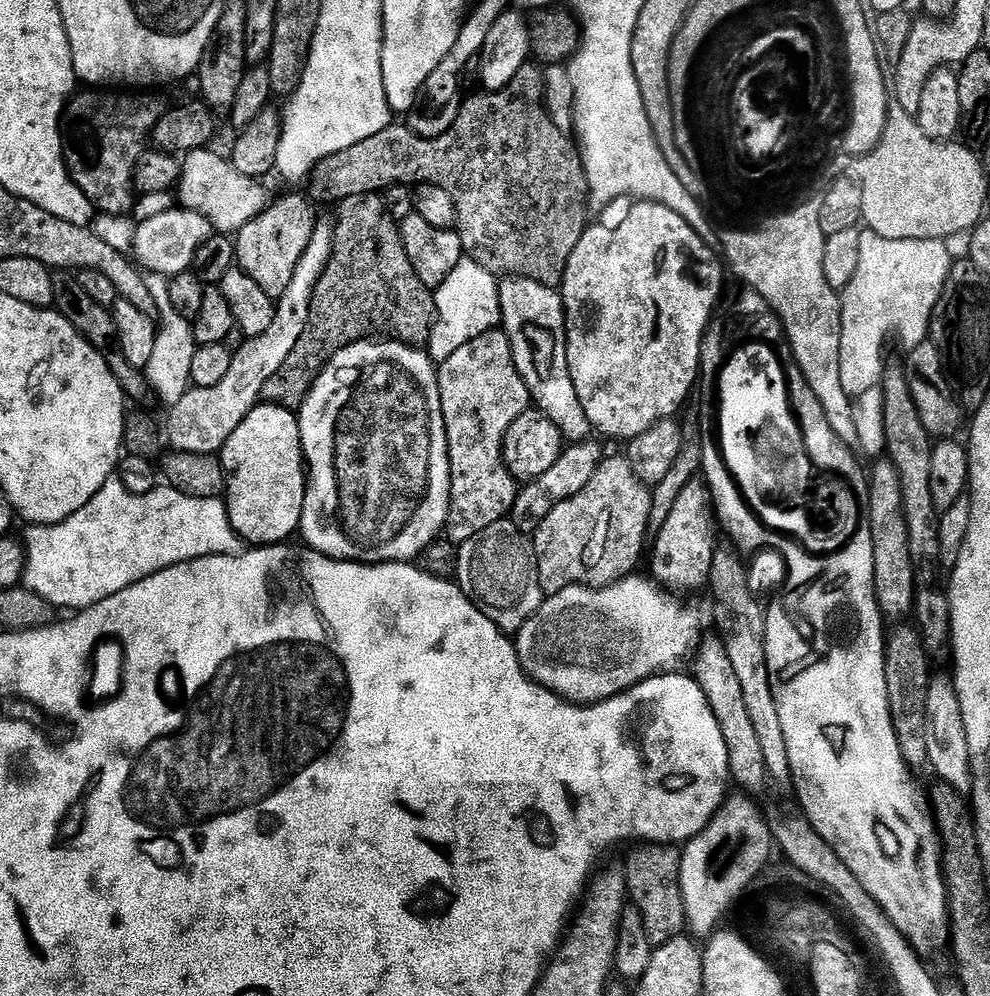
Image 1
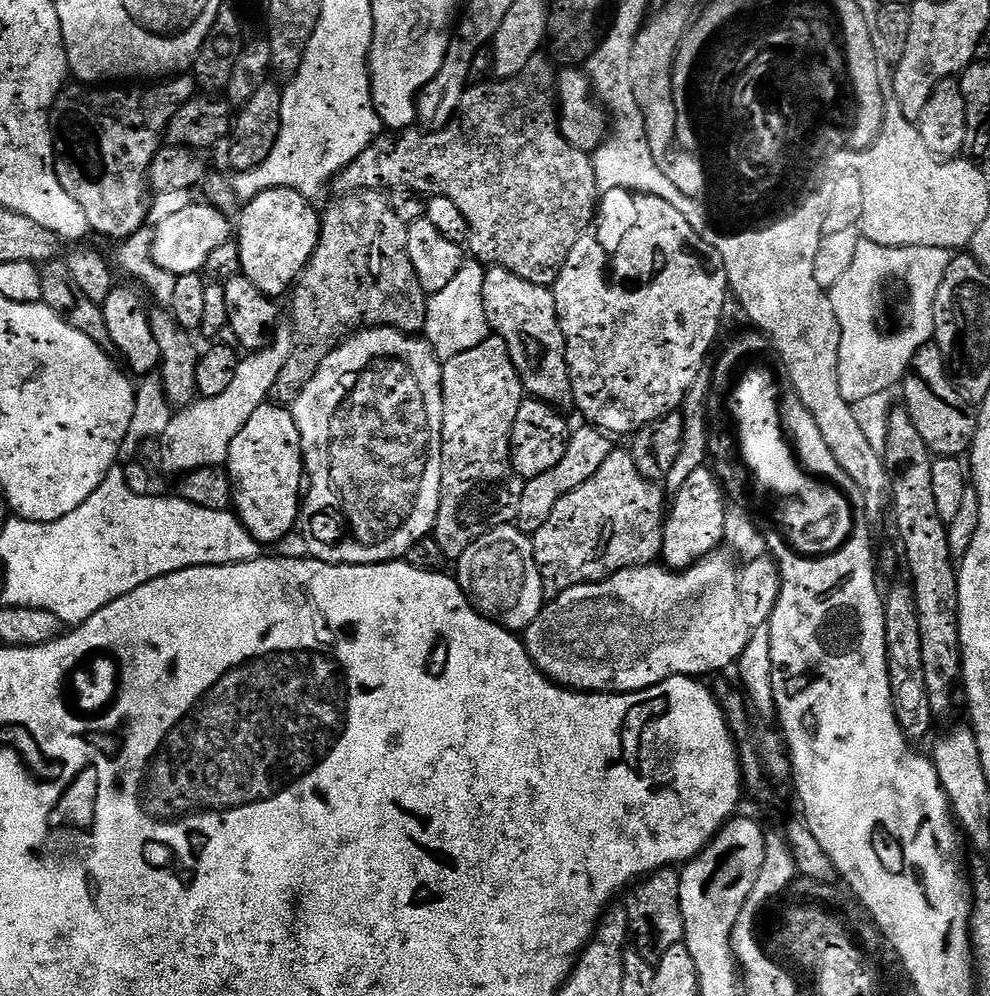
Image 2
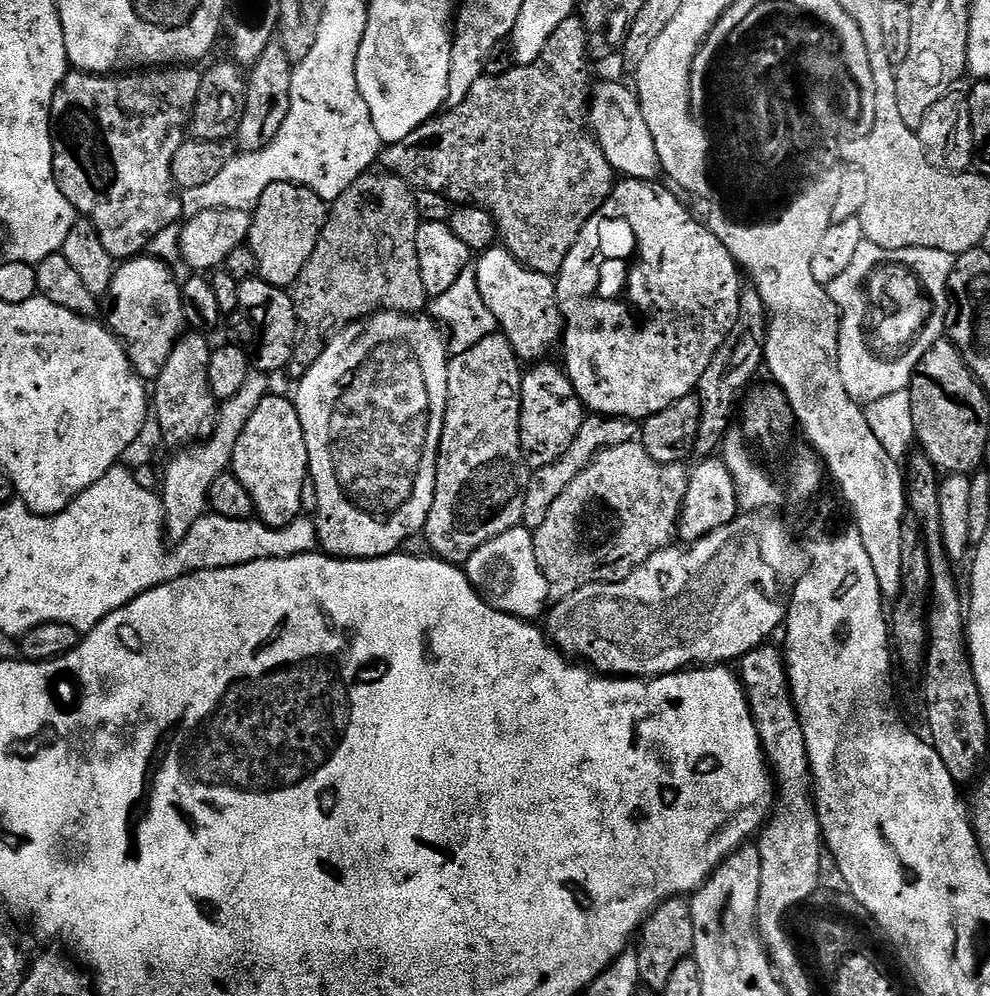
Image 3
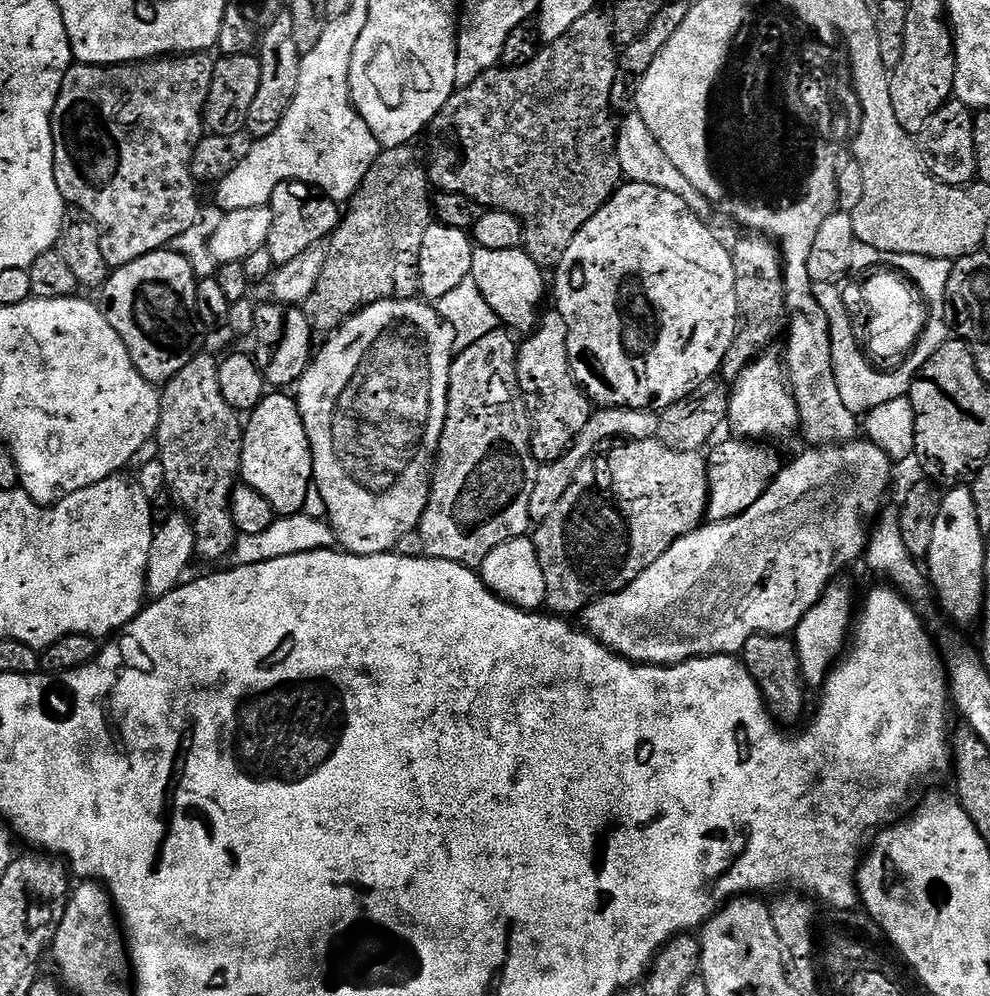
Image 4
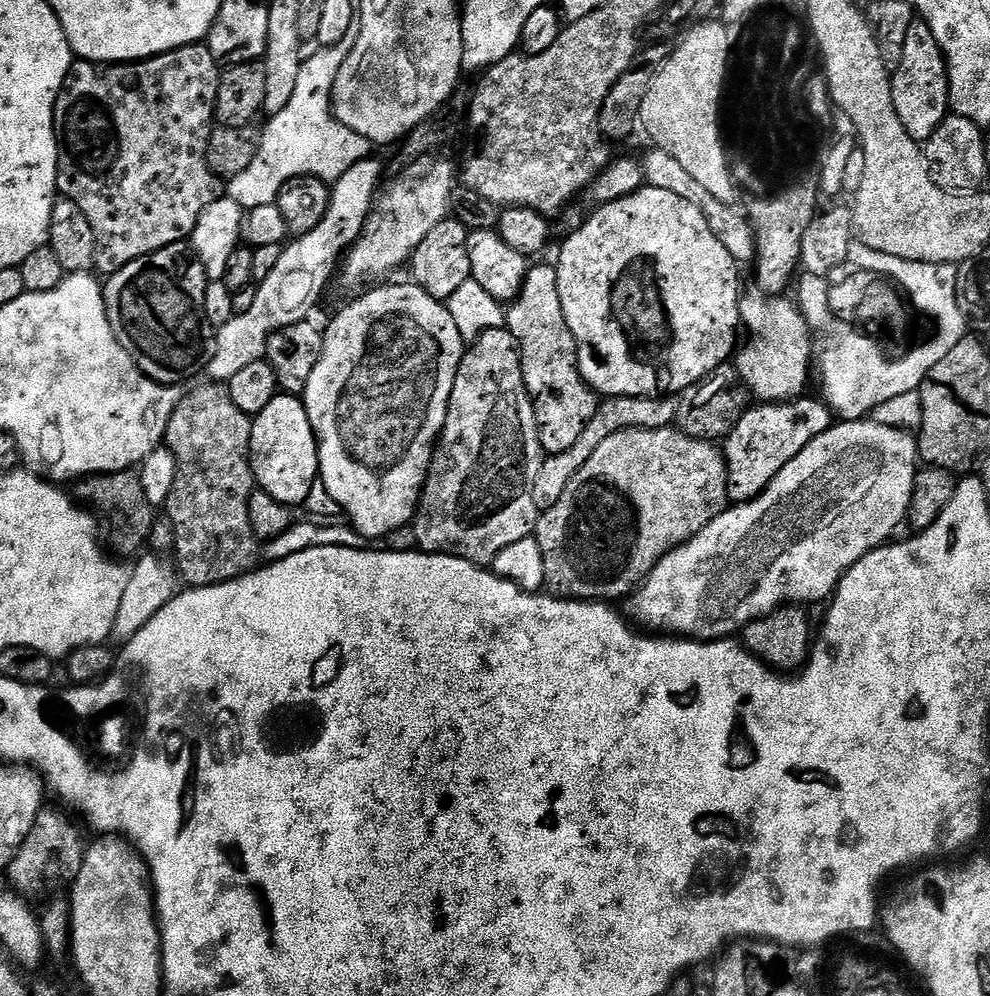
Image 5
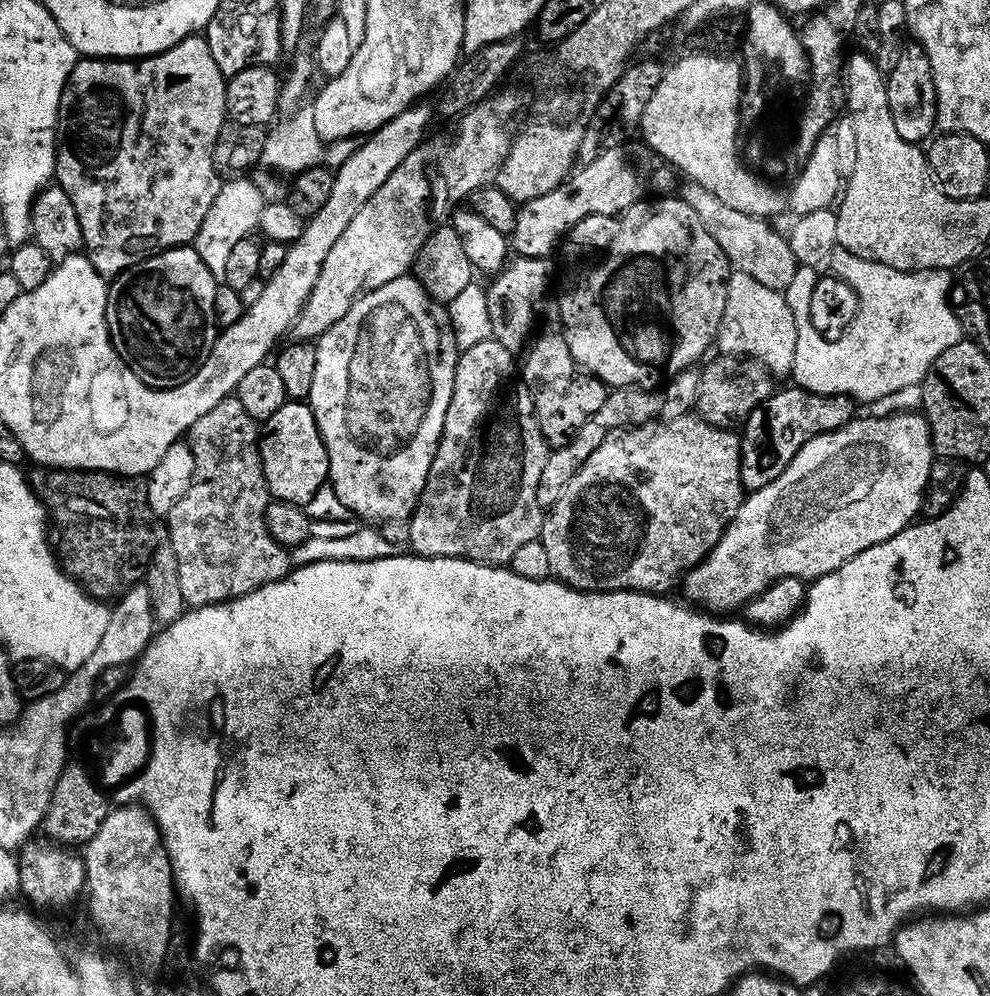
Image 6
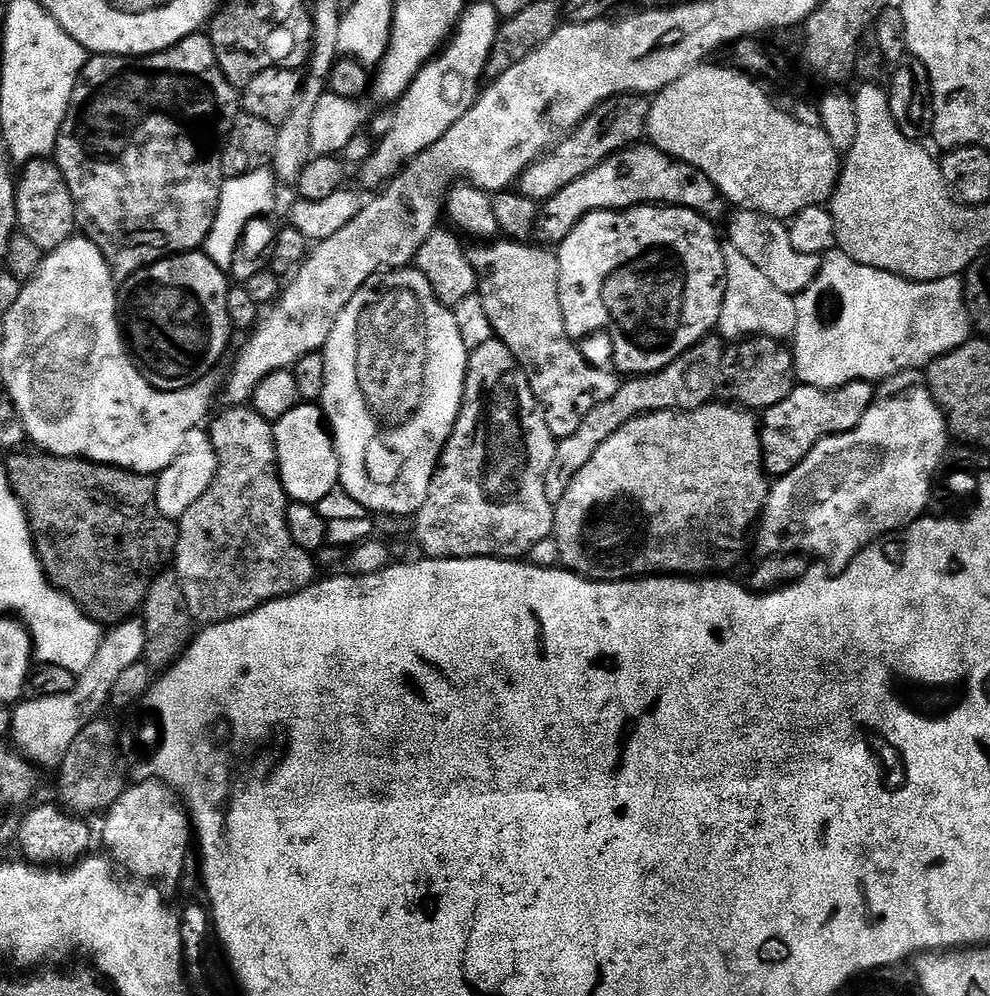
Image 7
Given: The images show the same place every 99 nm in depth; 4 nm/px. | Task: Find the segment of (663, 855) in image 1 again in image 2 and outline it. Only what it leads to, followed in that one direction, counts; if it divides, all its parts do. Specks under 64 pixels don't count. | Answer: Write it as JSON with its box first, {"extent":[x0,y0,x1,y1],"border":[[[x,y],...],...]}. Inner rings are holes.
{"extent":[626,867,684,966],"border":[[[675,867],[660,868],[643,882],[637,883],[635,888],[636,893],[626,901],[630,936],[635,950],[655,966],[668,950],[684,943],[680,872]]]}

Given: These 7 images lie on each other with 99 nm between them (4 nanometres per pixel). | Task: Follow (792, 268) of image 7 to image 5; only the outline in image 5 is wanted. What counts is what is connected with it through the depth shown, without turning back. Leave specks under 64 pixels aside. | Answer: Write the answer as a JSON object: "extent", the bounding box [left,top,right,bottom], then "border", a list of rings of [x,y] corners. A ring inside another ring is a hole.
{"extent":[642,150,756,262],"border":[[[659,150],[651,151],[642,156],[645,181],[658,190],[670,190],[670,194],[678,194],[678,198],[686,198],[686,202],[694,202],[694,206],[702,210],[714,238],[718,238],[718,242],[722,242],[722,246],[730,250],[732,257],[737,262],[751,261],[756,254],[756,234],[747,215],[740,213],[739,216],[733,205],[723,204],[721,200],[714,198],[714,194],[710,194],[710,190],[703,188],[693,176],[686,174],[684,167],[676,159],[670,158],[670,154]]]}

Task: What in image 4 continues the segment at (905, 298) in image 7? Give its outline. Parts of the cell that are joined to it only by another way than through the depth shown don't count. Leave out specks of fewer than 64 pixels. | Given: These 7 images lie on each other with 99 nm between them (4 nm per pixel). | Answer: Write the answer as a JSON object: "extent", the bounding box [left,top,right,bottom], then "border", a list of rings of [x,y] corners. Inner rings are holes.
{"extent":[818,242,953,414],"border":[[[857,242],[852,255],[852,268],[861,268],[865,264],[872,264],[880,259],[891,260],[900,264],[900,267],[909,267],[915,270],[915,273],[922,278],[926,302],[930,304],[930,310],[934,318],[928,330],[928,336],[924,338],[925,350],[923,354],[918,354],[913,357],[913,360],[908,361],[908,368],[904,368],[904,372],[896,372],[896,376],[872,376],[872,372],[868,372],[868,368],[864,368],[864,364],[860,364],[858,350],[853,347],[852,336],[848,336],[848,320],[844,320],[846,306],[844,305],[843,295],[839,291],[828,292],[832,290],[824,290],[819,293],[818,299],[828,316],[828,327],[832,333],[832,365],[834,366],[834,378],[838,382],[838,391],[842,394],[842,402],[846,402],[846,410],[857,414],[866,414],[870,410],[874,410],[874,406],[883,406],[884,403],[891,402],[894,398],[907,396],[908,389],[911,388],[912,381],[915,380],[920,367],[930,359],[934,350],[938,350],[938,346],[942,346],[950,336],[948,283],[950,282],[953,261],[926,258],[918,254],[889,255],[888,252],[882,250],[874,250],[874,246],[866,246]]]}

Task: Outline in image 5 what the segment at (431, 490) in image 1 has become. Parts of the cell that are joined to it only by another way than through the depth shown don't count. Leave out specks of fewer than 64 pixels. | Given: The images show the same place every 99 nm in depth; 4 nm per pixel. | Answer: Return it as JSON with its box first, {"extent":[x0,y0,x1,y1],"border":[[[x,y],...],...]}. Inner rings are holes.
{"extent":[302,282,466,542],"border":[[[415,282],[407,283],[408,284],[385,283],[383,286],[373,287],[371,290],[368,290],[373,290],[373,292],[365,291],[363,294],[360,294],[365,294],[365,296],[357,295],[355,297],[357,300],[354,301],[353,304],[346,305],[345,308],[333,318],[332,325],[330,325],[329,328],[326,328],[326,331],[324,332],[324,349],[322,350],[322,358],[318,358],[318,366],[314,366],[314,374],[310,374],[310,382],[306,386],[304,393],[302,393],[302,399],[306,406],[306,414],[310,418],[310,426],[316,435],[316,445],[320,448],[318,450],[318,458],[320,459],[320,474],[318,477],[319,483],[322,485],[322,488],[324,484],[325,490],[328,491],[329,498],[332,499],[346,515],[348,515],[347,523],[356,529],[356,535],[364,537],[365,541],[368,542],[372,542],[372,540],[376,540],[376,542],[383,541],[384,536],[386,534],[390,534],[390,530],[398,530],[399,528],[409,527],[409,525],[415,521],[416,508],[420,504],[420,495],[424,493],[424,483],[428,477],[428,468],[432,464],[432,453],[440,439],[440,431],[444,428],[444,423],[446,422],[450,394],[454,390],[454,378],[458,374],[458,366],[462,362],[462,358],[466,351],[466,341],[462,338],[462,334],[458,334],[458,325],[454,323],[454,318],[450,318],[450,310],[448,309],[447,303],[434,299],[430,294],[426,294],[426,290],[422,290],[419,284]]]}

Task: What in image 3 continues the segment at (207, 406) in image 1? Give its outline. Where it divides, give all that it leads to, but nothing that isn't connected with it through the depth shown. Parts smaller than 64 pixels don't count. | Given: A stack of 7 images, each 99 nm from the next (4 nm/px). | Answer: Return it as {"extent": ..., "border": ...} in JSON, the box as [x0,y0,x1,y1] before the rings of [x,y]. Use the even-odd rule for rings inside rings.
{"extent":[162,374,269,542],"border":[[[264,374],[248,376],[246,386],[229,400],[219,405],[216,416],[216,427],[207,440],[201,440],[199,444],[193,444],[187,448],[179,449],[176,456],[168,464],[168,469],[162,472],[162,481],[165,492],[162,495],[164,501],[164,531],[167,539],[179,542],[190,534],[194,522],[202,518],[210,508],[208,503],[208,491],[210,486],[220,476],[225,475],[231,469],[234,446],[238,446],[238,438],[242,438],[242,430],[246,430],[246,422],[250,422],[254,410],[269,395],[269,377]]]}

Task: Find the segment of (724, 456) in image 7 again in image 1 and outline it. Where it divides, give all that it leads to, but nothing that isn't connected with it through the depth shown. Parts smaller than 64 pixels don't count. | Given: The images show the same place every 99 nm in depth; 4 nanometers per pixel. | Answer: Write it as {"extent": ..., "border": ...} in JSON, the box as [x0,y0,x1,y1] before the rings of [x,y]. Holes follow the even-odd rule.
{"extent":[534,455,652,593],"border":[[[623,455],[612,456],[597,467],[594,478],[582,486],[574,498],[554,506],[542,522],[542,526],[534,533],[536,549],[536,565],[540,575],[540,585],[545,593],[561,592],[575,584],[583,588],[605,588],[607,584],[617,584],[626,576],[637,571],[636,562],[644,548],[648,529],[648,514],[652,509],[652,494],[645,485],[632,473],[632,465]]]}

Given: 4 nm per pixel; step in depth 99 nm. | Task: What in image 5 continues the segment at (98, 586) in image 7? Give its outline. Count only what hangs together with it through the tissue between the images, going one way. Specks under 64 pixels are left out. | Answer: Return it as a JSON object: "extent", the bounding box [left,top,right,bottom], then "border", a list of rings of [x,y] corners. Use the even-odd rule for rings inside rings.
{"extent":[75,471,157,557],"border":[[[135,471],[102,472],[98,476],[86,476],[75,485],[75,488],[75,499],[81,505],[108,519],[108,528],[112,531],[112,544],[121,552],[121,557],[135,557],[141,551],[139,548],[147,545],[151,524],[156,520],[157,513],[152,504],[146,502],[146,490],[142,490],[142,482]]]}

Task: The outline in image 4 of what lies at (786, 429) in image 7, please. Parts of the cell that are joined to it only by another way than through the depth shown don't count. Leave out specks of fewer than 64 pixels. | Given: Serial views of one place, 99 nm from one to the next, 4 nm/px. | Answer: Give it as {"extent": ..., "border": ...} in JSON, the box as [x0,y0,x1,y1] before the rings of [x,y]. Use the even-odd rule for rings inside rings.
{"extent":[706,438,782,524],"border":[[[743,438],[731,439],[724,440],[721,444],[713,443],[706,456],[708,461],[708,511],[706,516],[713,524],[726,522],[730,518],[750,510],[750,506],[754,506],[754,502],[758,502],[758,498],[762,498],[762,494],[768,488],[768,485],[776,479],[776,473],[782,467],[782,460],[776,457],[774,449],[767,448],[772,447],[767,443],[753,442]]]}

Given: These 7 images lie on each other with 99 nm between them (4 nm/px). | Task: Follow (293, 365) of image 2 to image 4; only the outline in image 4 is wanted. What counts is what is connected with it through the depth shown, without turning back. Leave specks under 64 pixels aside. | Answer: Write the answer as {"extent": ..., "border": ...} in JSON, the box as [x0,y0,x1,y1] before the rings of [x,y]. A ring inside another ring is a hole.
{"extent":[302,144,434,334],"border":[[[403,144],[397,148],[384,148],[380,157],[366,170],[366,178],[356,187],[352,199],[347,201],[340,225],[326,244],[324,265],[318,274],[314,290],[302,305],[313,333],[331,334],[356,312],[383,300],[410,300],[420,291],[420,255],[422,234],[434,223],[428,169],[416,157],[415,147]]]}

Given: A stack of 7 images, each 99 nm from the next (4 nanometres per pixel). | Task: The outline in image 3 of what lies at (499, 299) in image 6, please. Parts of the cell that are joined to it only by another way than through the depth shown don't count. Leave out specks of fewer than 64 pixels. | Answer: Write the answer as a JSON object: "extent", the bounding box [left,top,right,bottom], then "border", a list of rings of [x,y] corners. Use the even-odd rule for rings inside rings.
{"extent":[520,363,586,470],"border":[[[533,363],[529,367],[532,369],[523,373],[520,382],[520,445],[524,461],[532,470],[550,466],[570,450],[570,442],[578,438],[578,430],[582,430],[586,415],[567,371],[559,363],[552,363]]]}

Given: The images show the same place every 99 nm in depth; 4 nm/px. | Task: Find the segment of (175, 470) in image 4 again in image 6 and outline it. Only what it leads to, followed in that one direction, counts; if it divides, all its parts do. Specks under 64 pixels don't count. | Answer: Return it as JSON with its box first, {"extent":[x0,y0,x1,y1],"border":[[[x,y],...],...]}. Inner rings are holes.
{"extent":[166,398,294,609],"border":[[[234,398],[218,402],[218,406],[214,406],[214,410],[210,410],[210,414],[198,418],[198,422],[194,422],[194,426],[188,432],[186,443],[194,454],[196,469],[194,470],[194,478],[192,479],[190,490],[186,490],[186,498],[182,498],[182,502],[178,502],[178,506],[174,506],[174,510],[170,510],[170,514],[166,518],[166,536],[171,541],[174,551],[178,556],[182,598],[185,599],[189,609],[205,608],[211,604],[227,604],[242,598],[246,594],[257,592],[262,586],[273,584],[279,580],[285,580],[289,572],[293,571],[294,565],[289,549],[282,547],[278,542],[274,542],[274,538],[270,538],[270,530],[266,526],[264,515],[270,503],[270,493],[264,467],[262,466],[262,454],[260,453],[261,435],[261,425],[257,424],[254,418],[250,418],[250,414],[246,414],[245,408],[242,407],[242,402],[238,402]]]}

